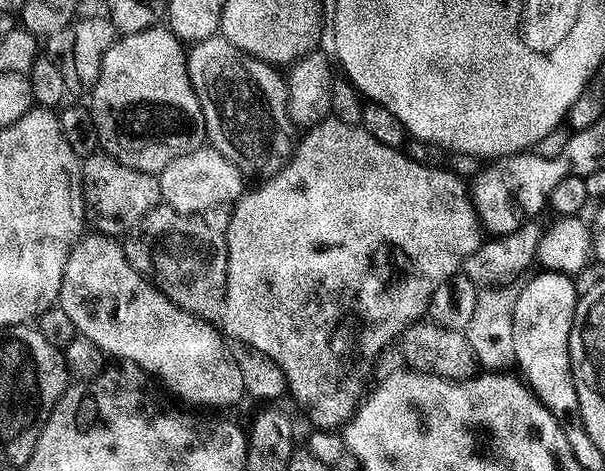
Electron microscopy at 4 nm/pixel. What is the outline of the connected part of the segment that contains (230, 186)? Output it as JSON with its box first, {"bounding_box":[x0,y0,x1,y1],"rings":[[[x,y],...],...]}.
{"bounding_box":[157,146,244,216],"rings":[[[209,146],[192,150],[192,154],[184,154],[181,158],[172,158],[172,162],[168,162],[168,166],[157,173],[157,178],[162,203],[189,216],[198,216],[212,206],[233,205],[244,191],[242,172],[232,162],[228,162],[228,158],[220,154],[220,150]]]}

